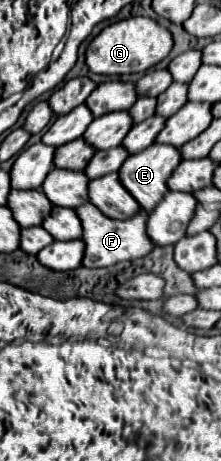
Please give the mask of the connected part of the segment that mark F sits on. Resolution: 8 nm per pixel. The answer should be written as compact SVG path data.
M86 203L82 207L78 207L78 217L82 221L84 227L84 235L82 241L86 243L86 253L84 253L84 267L110 267L122 261L134 261L140 257L146 257L152 251L152 243L146 235L146 213L140 211L138 217L126 219L126 221L118 221L118 219L110 219L104 213L100 213L92 203Z

